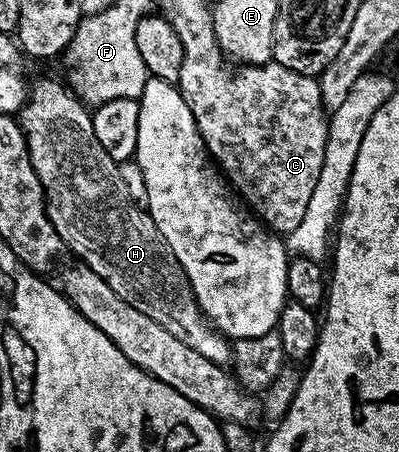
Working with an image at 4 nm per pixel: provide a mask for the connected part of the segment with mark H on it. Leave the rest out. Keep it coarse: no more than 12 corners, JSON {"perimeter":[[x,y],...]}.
{"perimeter":[[44,78],[18,121],[48,219],[126,304],[227,363],[89,107]]}

